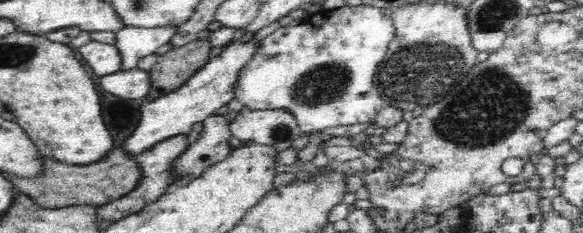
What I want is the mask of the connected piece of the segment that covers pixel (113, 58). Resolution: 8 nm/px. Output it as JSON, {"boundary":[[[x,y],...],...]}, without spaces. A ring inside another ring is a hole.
{"boundary":[[[91,40],[80,48],[80,53],[100,77],[115,75],[125,69],[123,54],[115,45],[106,45]]]}

